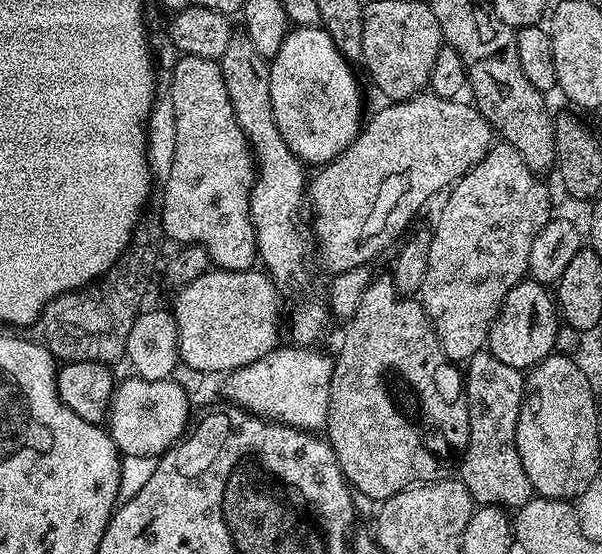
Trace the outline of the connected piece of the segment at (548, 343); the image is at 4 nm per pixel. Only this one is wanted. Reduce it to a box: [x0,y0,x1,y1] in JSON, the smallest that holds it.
[486,277,561,372]

